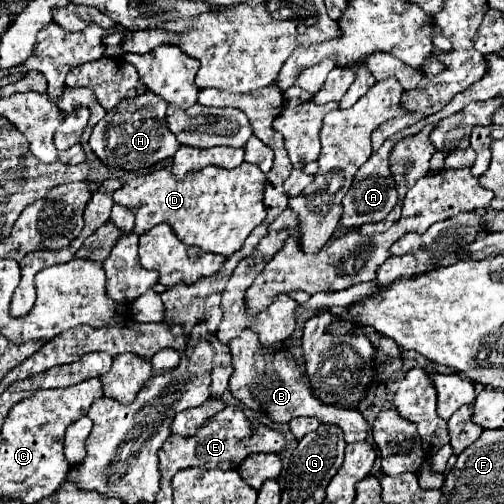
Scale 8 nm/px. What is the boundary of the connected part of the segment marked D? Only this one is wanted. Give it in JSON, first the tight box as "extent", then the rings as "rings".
{"extent":[112,163,266,257],"rings":[[[242,163],[234,171],[206,167],[206,171],[190,175],[190,179],[174,179],[172,171],[162,167],[130,179],[112,195],[112,199],[114,203],[134,211],[136,235],[144,235],[152,227],[168,223],[186,245],[196,245],[206,253],[218,253],[224,257],[240,251],[246,237],[266,219],[266,209],[262,203],[262,171],[250,163]]]}

